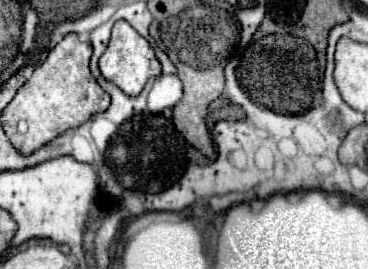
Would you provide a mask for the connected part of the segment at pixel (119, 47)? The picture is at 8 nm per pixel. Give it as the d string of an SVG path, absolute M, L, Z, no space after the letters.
M118 20L112 28L112 38L108 42L106 52L100 56L100 72L108 82L114 82L118 88L122 88L122 92L126 92L128 96L138 96L144 88L144 84L150 78L160 76L162 68L160 62L150 46L150 42L140 36L126 20Z

